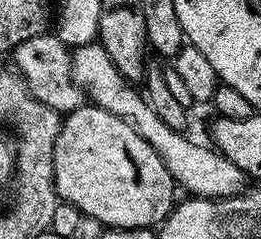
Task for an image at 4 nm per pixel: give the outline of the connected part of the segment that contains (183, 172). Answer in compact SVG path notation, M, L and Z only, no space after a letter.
M98 40L71 50L71 71L75 83L94 105L130 122L134 130L155 149L157 156L161 156L173 181L182 189L184 186L188 195L196 198L228 198L243 193L245 176L241 168L237 168L233 160L229 160L210 145L202 146L201 143L186 138L186 133L169 128L169 124L165 124L165 120L161 120L161 116L157 116L157 112L149 108L146 97L140 91L138 94L135 91L138 89L125 76L121 76L121 72L117 72L117 64L109 60L109 52L105 52Z

